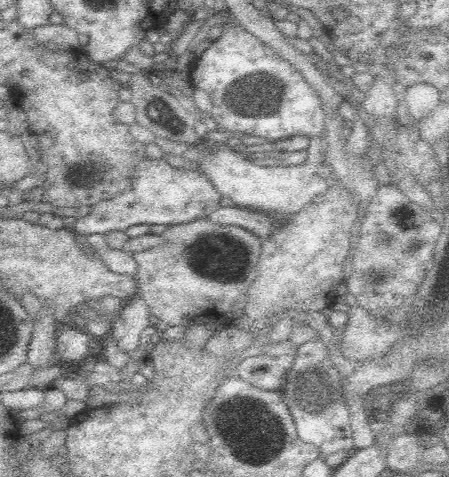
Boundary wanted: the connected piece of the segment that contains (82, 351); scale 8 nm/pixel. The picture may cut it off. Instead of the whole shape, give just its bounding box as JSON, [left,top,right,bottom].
[57,323,90,364]

